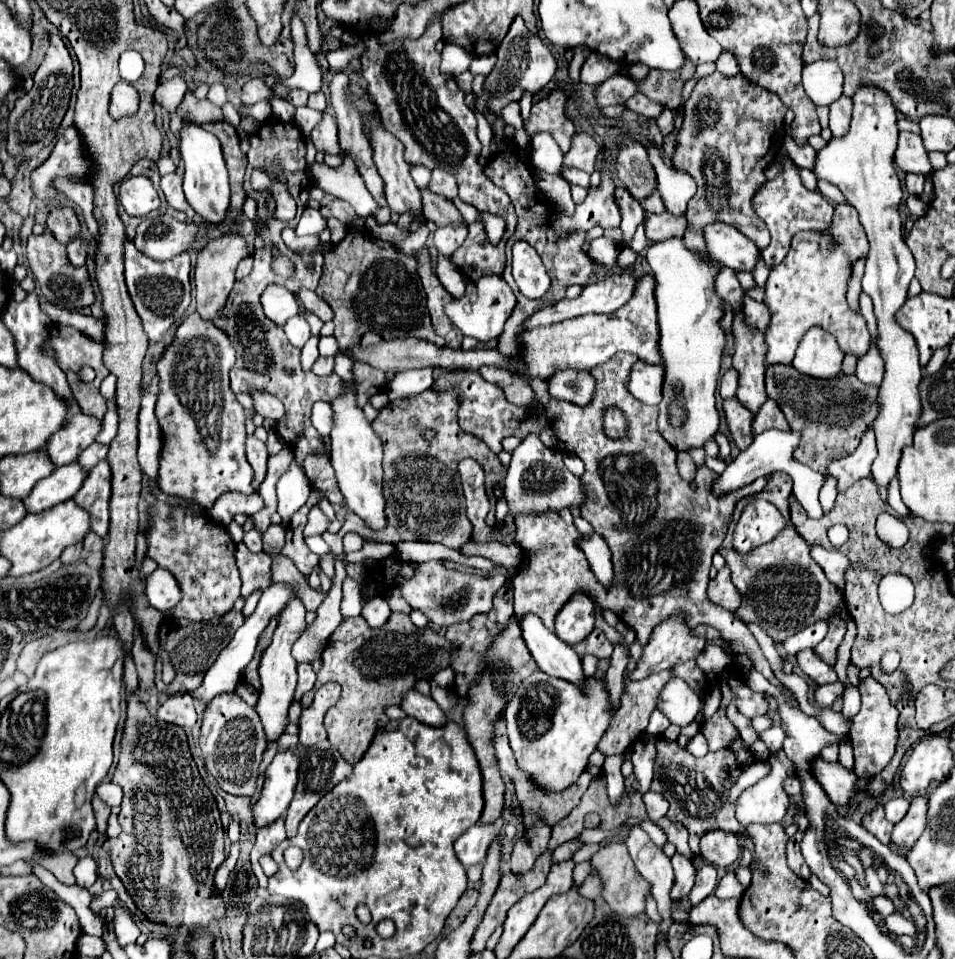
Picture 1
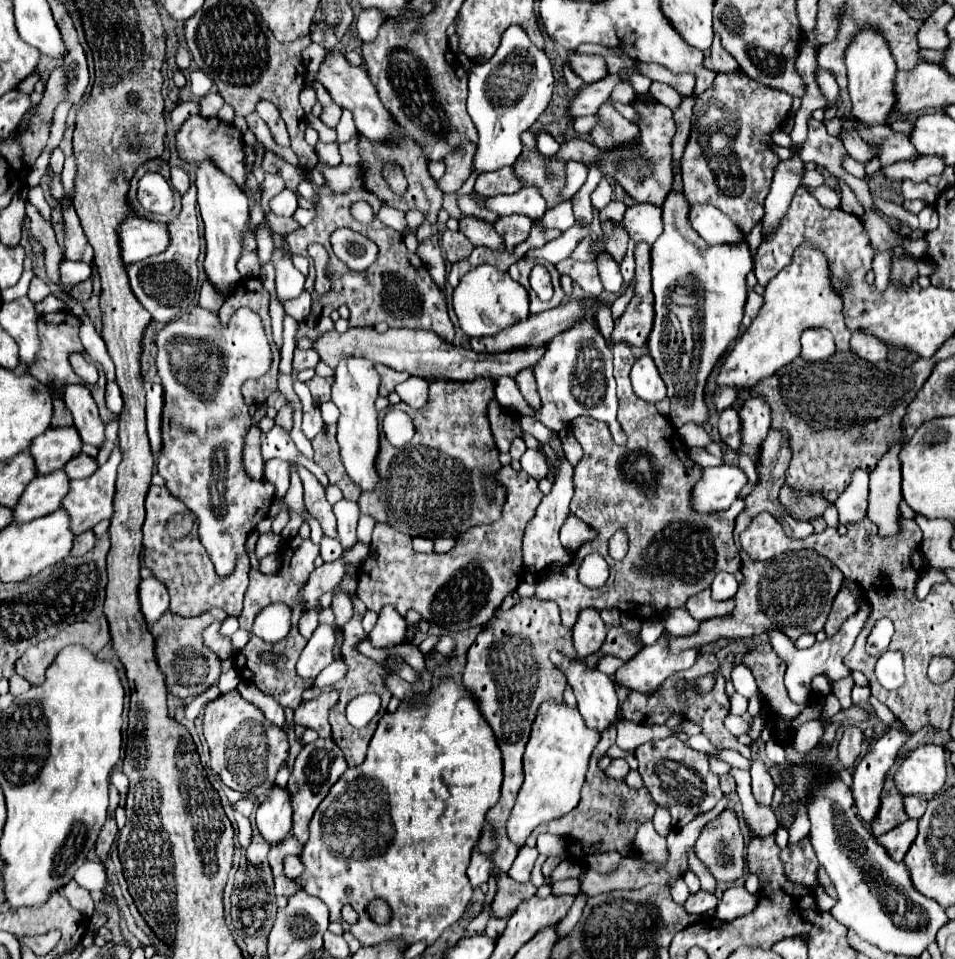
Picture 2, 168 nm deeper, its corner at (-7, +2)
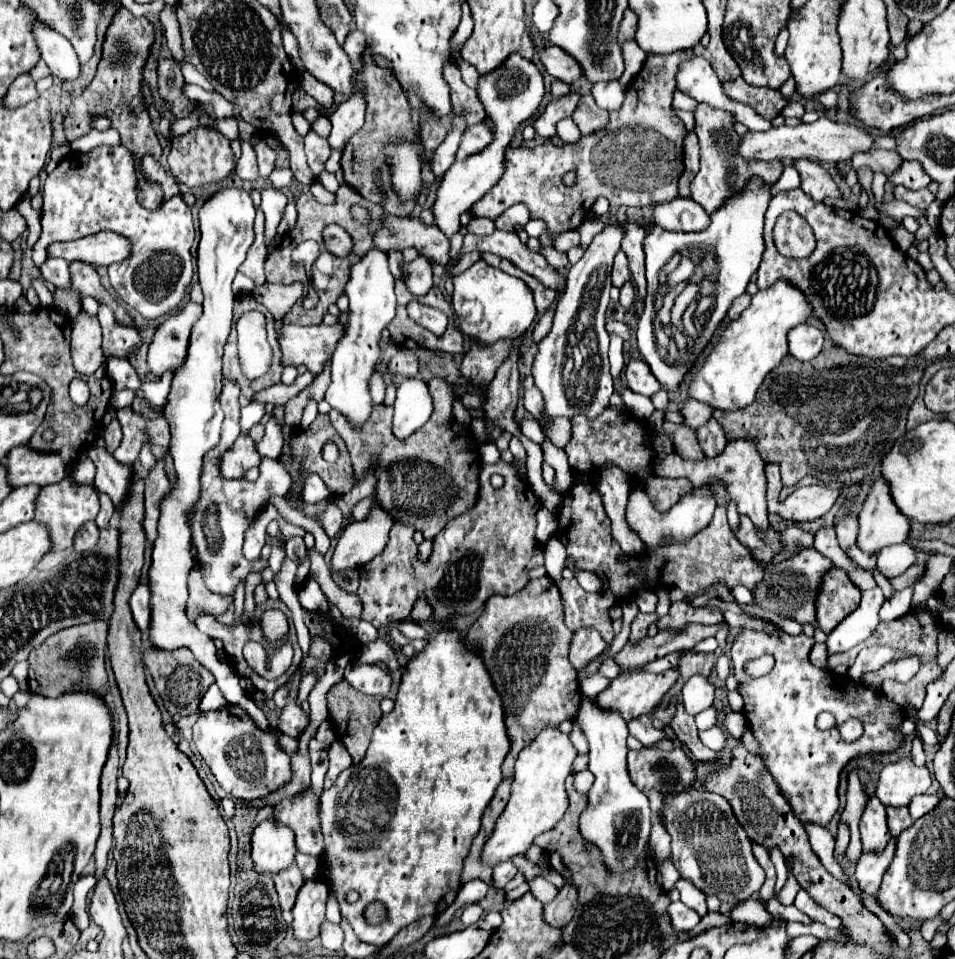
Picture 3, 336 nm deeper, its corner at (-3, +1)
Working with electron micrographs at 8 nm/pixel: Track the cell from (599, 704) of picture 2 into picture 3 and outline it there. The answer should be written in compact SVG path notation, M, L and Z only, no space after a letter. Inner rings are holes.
M583 698L579 706L579 714L575 722L583 728L587 742L589 742L589 770L595 776L595 784L589 790L589 804L581 814L581 824L579 832L585 842L595 844L601 854L603 854L603 866L611 874L629 874L633 872L639 852L643 852L649 834L651 834L651 810L649 810L649 800L647 796L631 782L629 772L627 772L627 724L617 712L601 710L593 700ZM631 812L641 812L639 818L639 832L635 838L629 840L627 846L619 844L619 834L617 826L631 814Z

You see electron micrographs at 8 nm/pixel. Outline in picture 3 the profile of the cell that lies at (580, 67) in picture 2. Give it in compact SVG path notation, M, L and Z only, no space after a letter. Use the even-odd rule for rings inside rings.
M547 46L539 56L541 56L541 62L543 62L547 74L557 78L557 80L563 80L563 82L571 84L571 82L579 80L581 74L583 74L579 70L577 60L567 56L567 52L563 52L557 46Z

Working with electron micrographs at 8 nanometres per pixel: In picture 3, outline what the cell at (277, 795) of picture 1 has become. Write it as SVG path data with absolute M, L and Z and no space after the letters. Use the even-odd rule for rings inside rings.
M273 820L255 828L251 838L251 860L259 874L277 874L295 862L295 834Z

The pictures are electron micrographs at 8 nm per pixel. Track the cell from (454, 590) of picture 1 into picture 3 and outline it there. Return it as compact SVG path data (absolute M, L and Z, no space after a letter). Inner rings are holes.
M499 460L493 466L483 464L483 468L479 472L479 500L475 502L475 508L471 512L465 512L463 516L457 516L455 520L451 520L451 524L463 526L463 530L465 530L463 542L459 546L449 546L449 542L445 540L445 534L441 532L433 540L433 554L431 554L429 562L419 562L417 560L417 544L413 540L415 528L411 528L407 524L395 524L391 528L387 548L359 570L361 586L357 590L357 596L361 598L361 604L363 604L361 618L371 622L375 628L385 628L391 622L407 618L417 596L421 592L425 592L433 606L435 620L445 622L449 616L471 614L471 612L479 610L493 594L511 596L511 594L519 592L529 582L529 570L535 564L537 566L543 564L543 548L535 540L535 514L539 508L541 508L541 502L537 500L537 496L531 494L531 488L527 484L523 484L523 480L515 474L515 470L507 462ZM497 472L501 472L501 476L505 478L505 484L495 490L491 486L489 478Z

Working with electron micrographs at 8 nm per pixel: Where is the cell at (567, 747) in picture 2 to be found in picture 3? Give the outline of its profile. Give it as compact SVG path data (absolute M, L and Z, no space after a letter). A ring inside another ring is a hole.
M545 728L527 748L523 748L515 762L515 782L511 788L509 804L505 806L481 850L483 864L497 866L517 854L523 854L533 844L533 838L551 830L563 818L569 806L565 778L571 774L571 764L575 756L577 750L573 748L569 736L559 732L559 728Z

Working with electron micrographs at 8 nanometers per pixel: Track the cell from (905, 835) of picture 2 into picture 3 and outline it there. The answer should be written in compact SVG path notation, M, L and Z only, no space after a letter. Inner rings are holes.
M891 840L881 854L871 854L871 852L861 854L857 868L855 868L857 886L863 892L875 896L879 886L881 886L881 878L883 878L887 866L891 864L893 856L895 856L895 840Z

